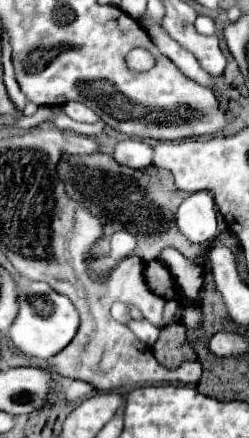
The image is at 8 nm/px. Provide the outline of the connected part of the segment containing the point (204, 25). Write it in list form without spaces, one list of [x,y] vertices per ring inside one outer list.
[[[198,16],[195,27],[198,32],[205,35],[214,35],[217,32],[214,21],[209,17]]]

